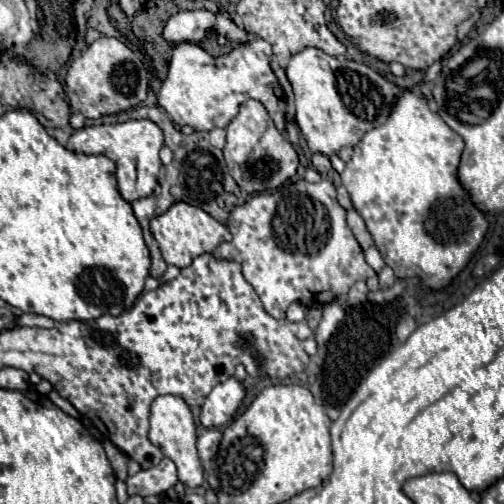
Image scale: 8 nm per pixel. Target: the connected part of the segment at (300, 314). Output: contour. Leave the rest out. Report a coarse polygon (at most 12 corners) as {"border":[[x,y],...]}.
{"border":[[300,302],[290,304],[286,318],[290,322],[302,322],[306,306]]}

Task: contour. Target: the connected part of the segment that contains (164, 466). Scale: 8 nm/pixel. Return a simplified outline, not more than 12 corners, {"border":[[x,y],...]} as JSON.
{"border":[[172,460],[140,470],[128,494],[164,494],[178,482]]}

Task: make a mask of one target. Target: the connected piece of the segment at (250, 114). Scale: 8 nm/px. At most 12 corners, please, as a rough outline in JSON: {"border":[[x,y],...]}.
{"border":[[258,100],[226,128],[224,158],[250,194],[296,174],[298,154]]}

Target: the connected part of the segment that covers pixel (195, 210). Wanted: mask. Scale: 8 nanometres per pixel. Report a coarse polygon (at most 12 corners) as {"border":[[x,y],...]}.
{"border":[[176,202],[150,220],[166,264],[232,240],[202,208]]}

